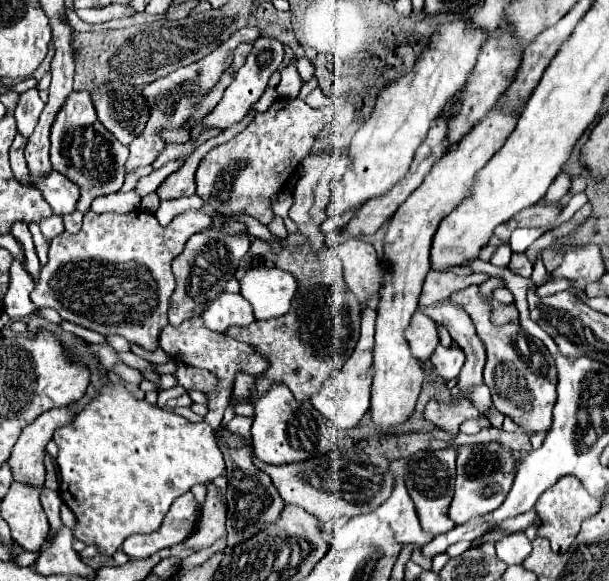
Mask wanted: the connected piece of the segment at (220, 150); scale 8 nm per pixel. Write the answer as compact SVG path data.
M279 98L267 112L259 112L249 128L231 142L213 148L201 160L195 174L197 194L213 206L215 212L223 216L247 214L265 226L271 222L273 210L269 196L285 188L301 160L311 152L318 134L335 116L333 106L313 110L311 106L299 108L299 102L303 100Z

